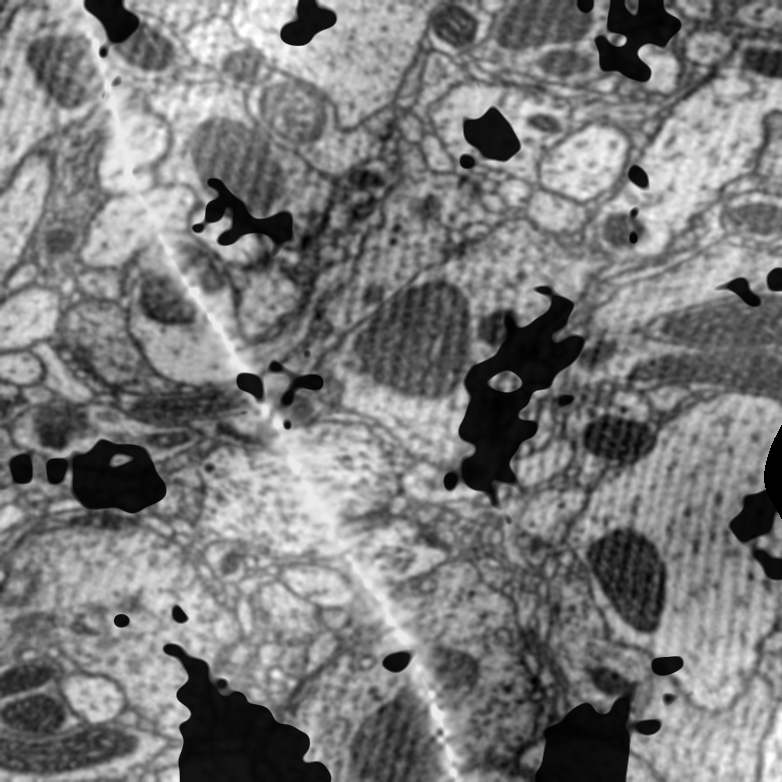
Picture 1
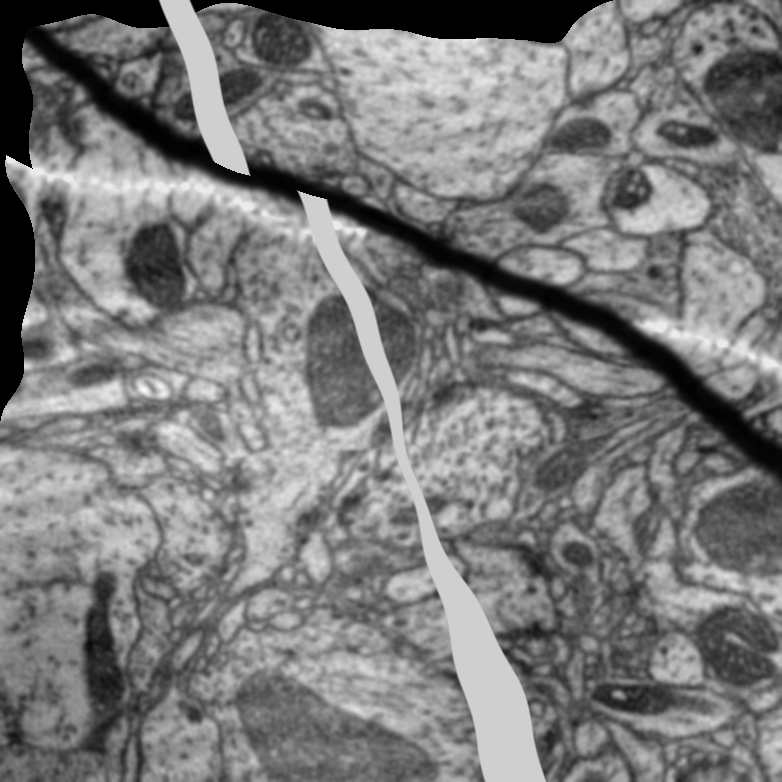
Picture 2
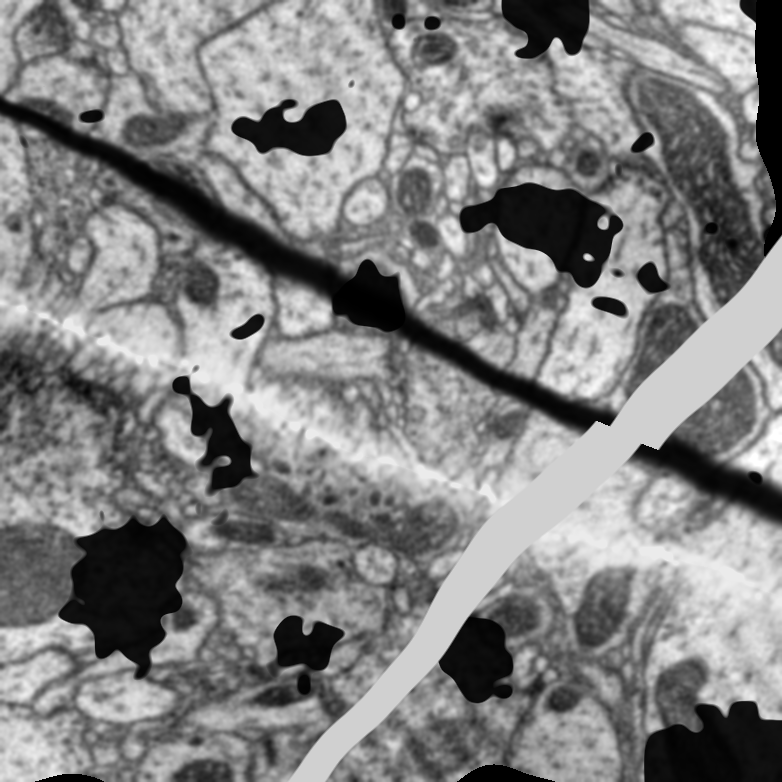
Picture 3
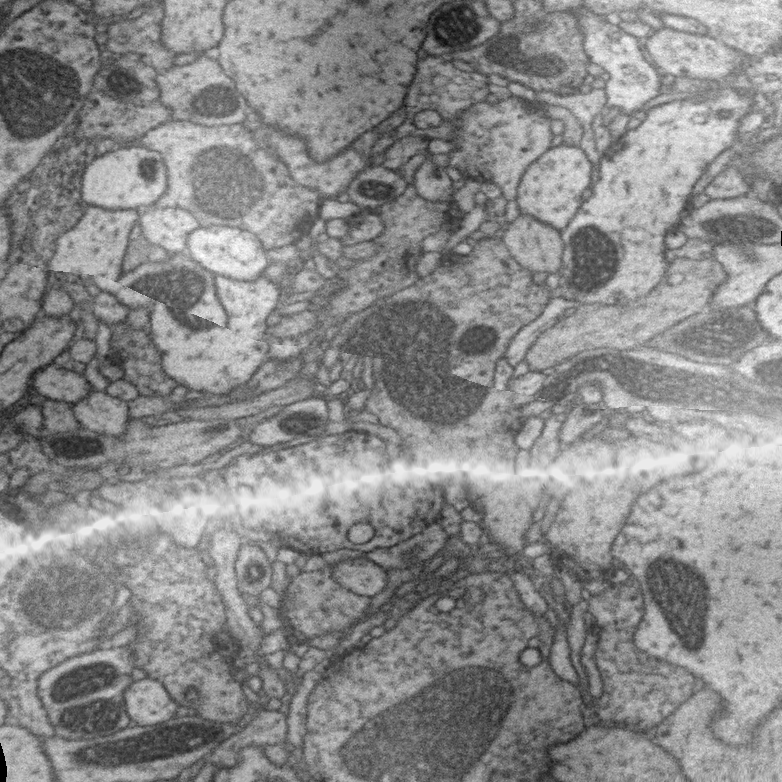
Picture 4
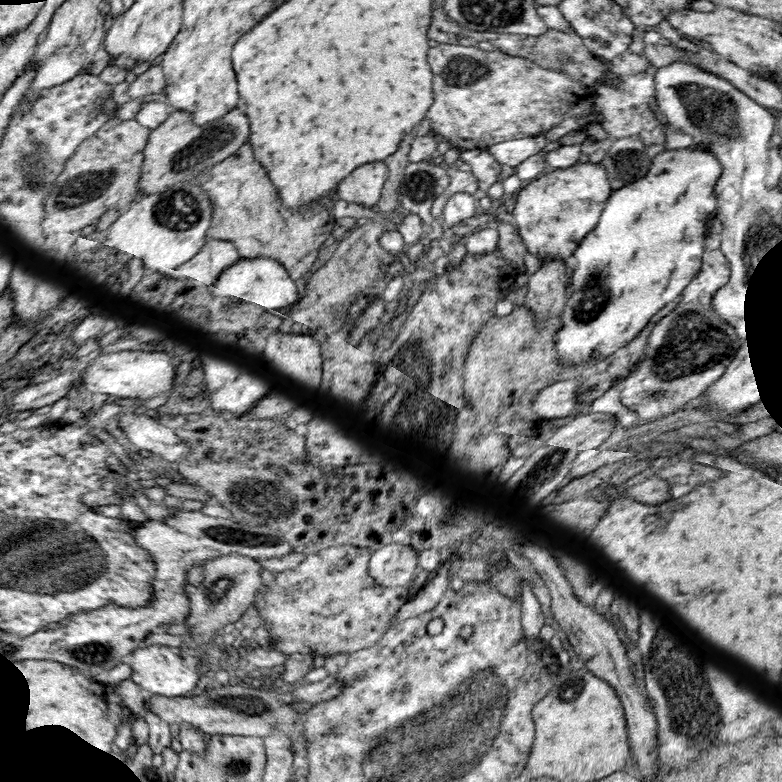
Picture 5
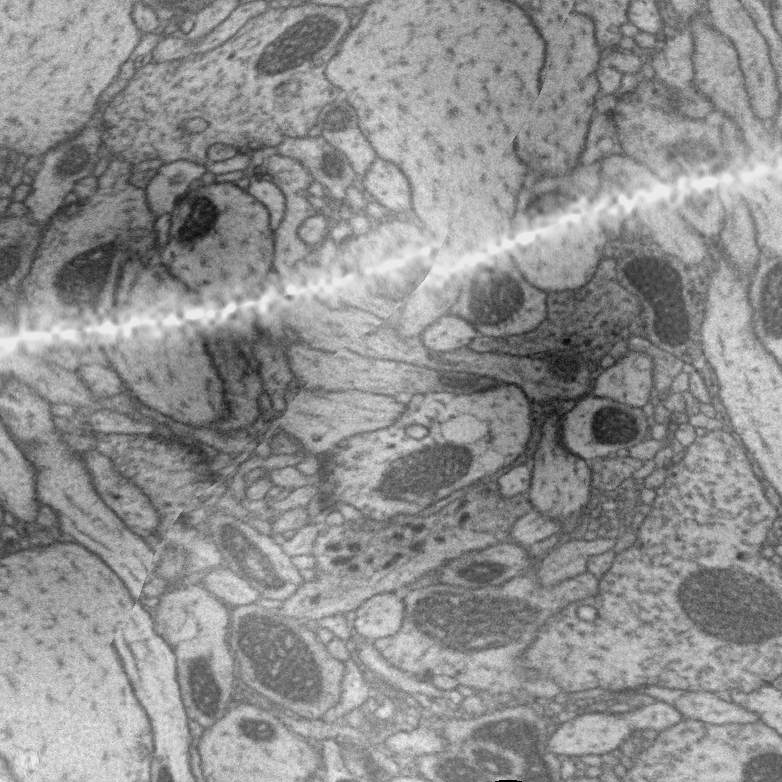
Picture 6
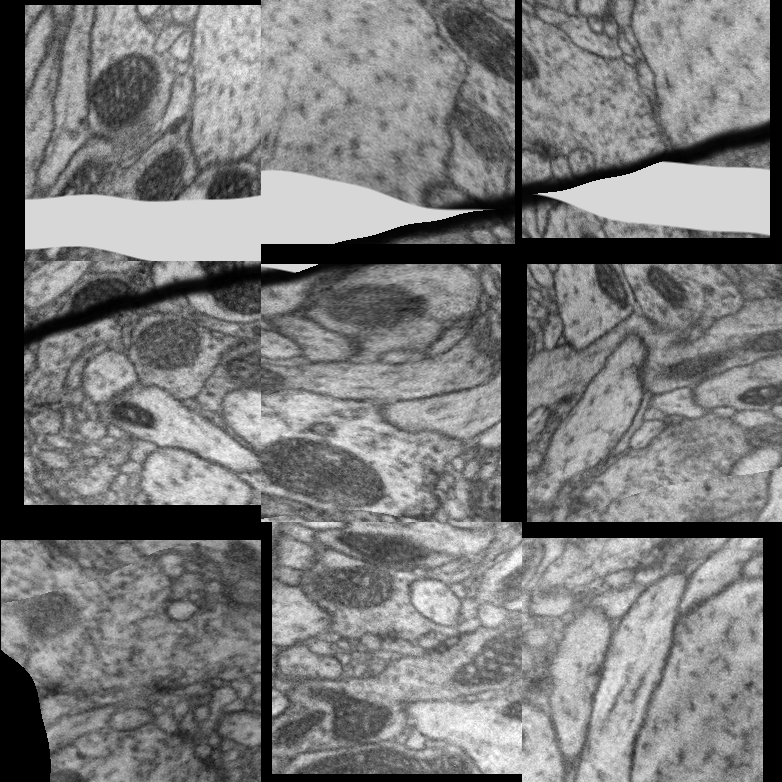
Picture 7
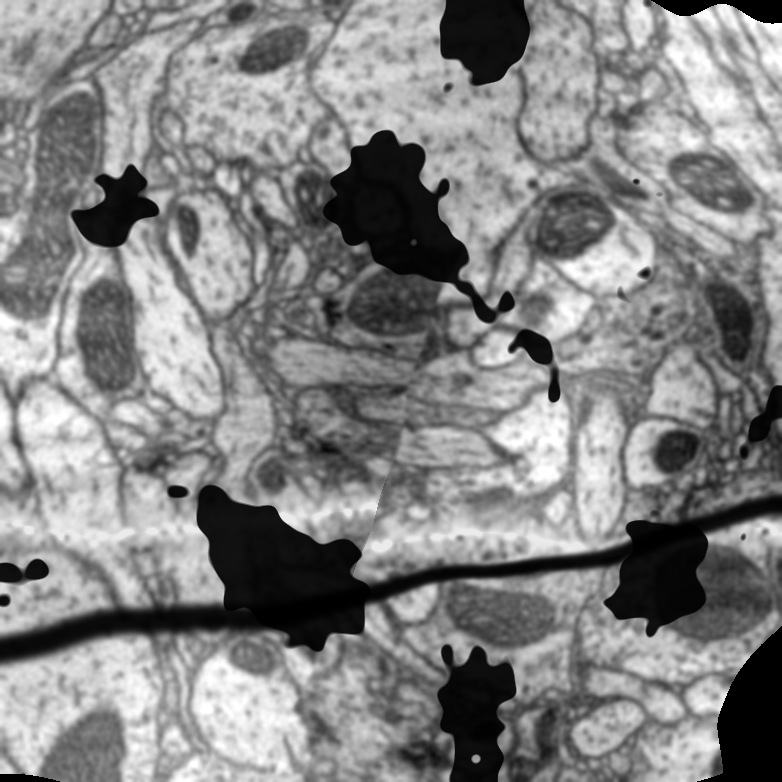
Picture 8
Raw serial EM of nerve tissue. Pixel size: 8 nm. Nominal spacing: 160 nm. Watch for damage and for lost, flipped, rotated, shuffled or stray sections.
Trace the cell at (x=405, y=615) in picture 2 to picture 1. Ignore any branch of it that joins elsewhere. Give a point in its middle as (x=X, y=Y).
(x=292, y=618)

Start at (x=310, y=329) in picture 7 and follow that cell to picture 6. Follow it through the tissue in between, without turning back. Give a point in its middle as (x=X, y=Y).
(x=420, y=311)

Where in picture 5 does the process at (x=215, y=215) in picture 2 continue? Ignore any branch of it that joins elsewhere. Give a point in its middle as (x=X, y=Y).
(x=546, y=292)

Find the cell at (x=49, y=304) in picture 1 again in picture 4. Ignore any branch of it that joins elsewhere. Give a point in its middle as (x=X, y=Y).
(x=7, y=380)

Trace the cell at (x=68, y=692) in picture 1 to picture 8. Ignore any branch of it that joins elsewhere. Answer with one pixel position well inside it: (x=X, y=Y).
(x=607, y=727)

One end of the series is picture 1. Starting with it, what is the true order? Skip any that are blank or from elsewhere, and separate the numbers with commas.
1, 4, 2, 5, 3, 8, 6, 7

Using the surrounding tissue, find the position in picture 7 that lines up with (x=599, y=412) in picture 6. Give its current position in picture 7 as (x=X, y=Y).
(x=130, y=391)

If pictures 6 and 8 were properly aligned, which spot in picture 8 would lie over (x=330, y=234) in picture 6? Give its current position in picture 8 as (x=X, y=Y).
(x=305, y=279)

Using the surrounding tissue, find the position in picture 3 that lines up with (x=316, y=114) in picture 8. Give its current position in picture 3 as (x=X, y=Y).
(x=410, y=120)

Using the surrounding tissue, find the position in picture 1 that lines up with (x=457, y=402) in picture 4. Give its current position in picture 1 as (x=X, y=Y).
(x=446, y=389)

